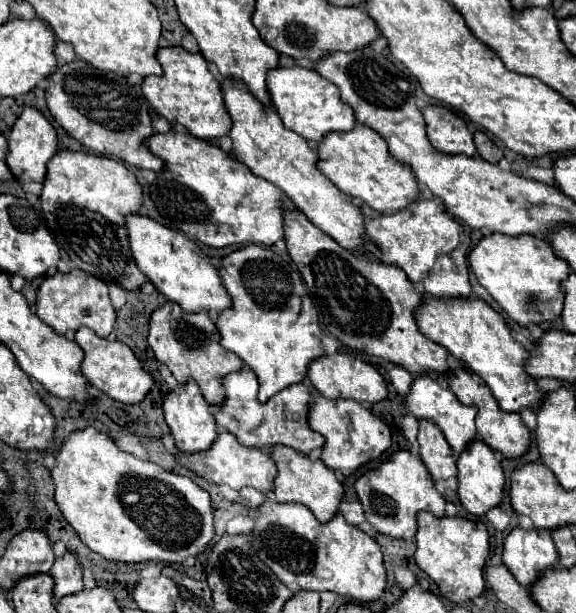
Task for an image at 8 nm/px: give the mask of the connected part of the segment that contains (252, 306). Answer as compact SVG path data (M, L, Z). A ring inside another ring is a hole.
M251 244L251 246L245 246L241 250L225 256L223 264L219 268L219 274L223 278L227 292L233 298L233 306L229 310L225 310L219 316L219 320L215 322L219 332L221 332L221 346L235 352L257 374L257 378L259 378L259 400L267 402L273 394L281 392L283 388L297 384L297 382L303 382L309 364L313 360L317 360L319 356L323 356L325 350L321 346L321 328L319 328L319 320L317 320L317 310L315 310L315 306L313 306L313 302L307 294L305 282L303 282L301 274L297 272L295 264L281 260L281 256L271 252L269 248ZM263 272L267 272L271 276L271 280L269 280L269 276L263 276L267 286L271 284L271 290L269 288L261 290L261 288L257 288L249 282L249 278L257 278L257 276L251 276L251 274L263 274Z

